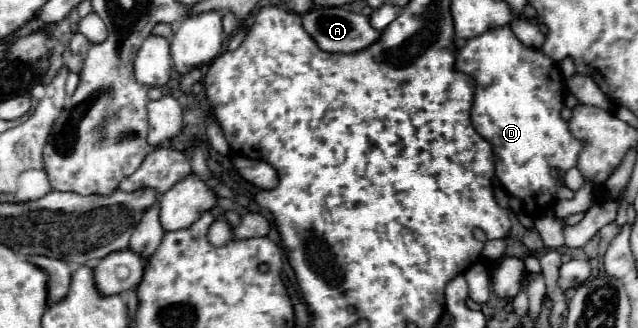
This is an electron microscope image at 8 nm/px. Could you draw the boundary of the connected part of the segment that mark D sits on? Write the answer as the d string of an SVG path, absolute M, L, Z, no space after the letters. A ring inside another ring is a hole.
M507 24L505 28L491 28L489 32L467 40L467 44L457 50L457 70L473 76L477 82L471 120L477 132L493 146L495 176L503 184L505 192L521 202L529 218L545 216L545 212L557 202L557 190L563 182L561 174L565 174L577 164L579 152L585 146L585 142L581 142L569 132L569 124L561 118L565 80L559 70L559 64L549 60L549 56L545 56L541 50L527 48L523 42L519 42L511 26ZM551 170L557 170L559 176L551 176Z

